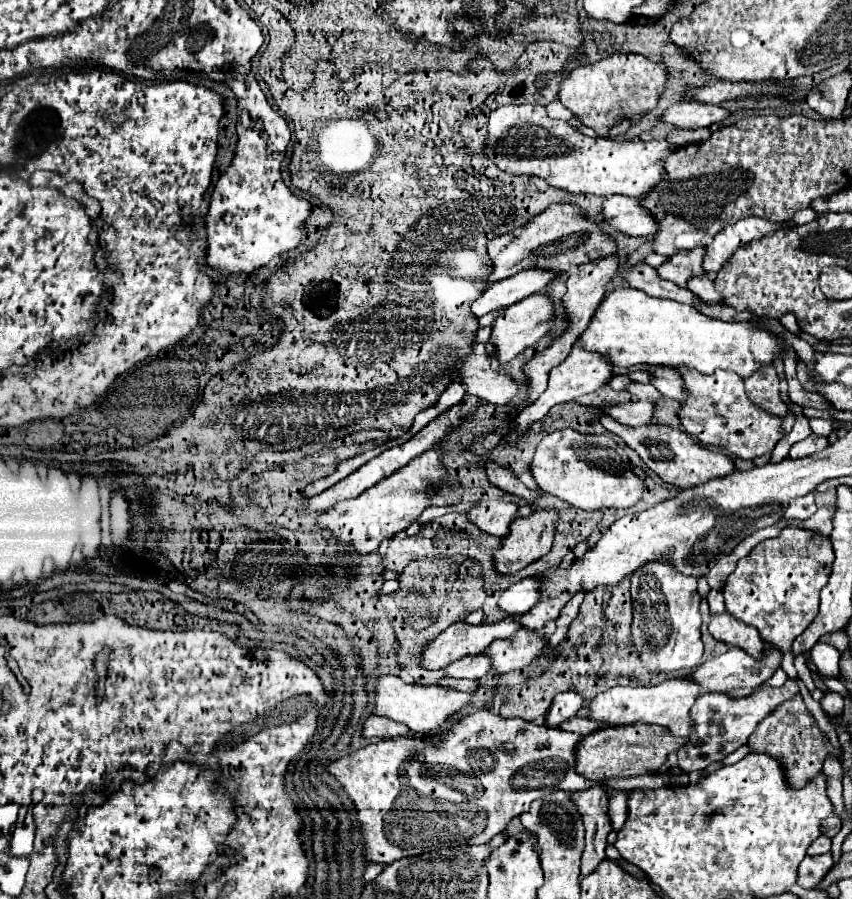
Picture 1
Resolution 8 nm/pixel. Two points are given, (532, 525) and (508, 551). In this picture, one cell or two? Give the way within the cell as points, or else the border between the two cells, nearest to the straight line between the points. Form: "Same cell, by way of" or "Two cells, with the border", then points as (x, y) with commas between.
Same cell, by way of (527, 543)

